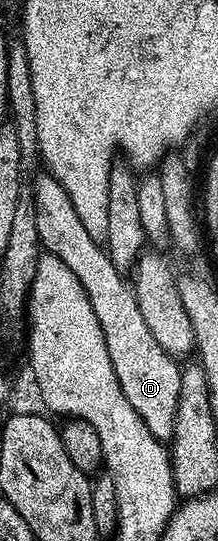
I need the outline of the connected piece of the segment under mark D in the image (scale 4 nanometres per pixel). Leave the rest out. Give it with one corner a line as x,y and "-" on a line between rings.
42,173
30,184
33,193
33,205
37,209
37,237
39,246
46,254
56,255
81,281
89,297
90,305
97,314
97,321
101,325
102,335
105,337
106,349
109,350
110,361
113,362
114,372
117,373
119,387
125,394
126,400
142,418
149,431
161,441
170,440
174,436
175,424
178,420
179,399
182,395
182,368
177,365
178,360
164,351
157,339
149,330
139,305
136,301
134,288
125,280
124,272
113,265
110,254
105,250
104,244
97,241
85,229
81,217
77,217
77,209
73,209
73,201
69,193
65,193
63,183
57,181
54,175

